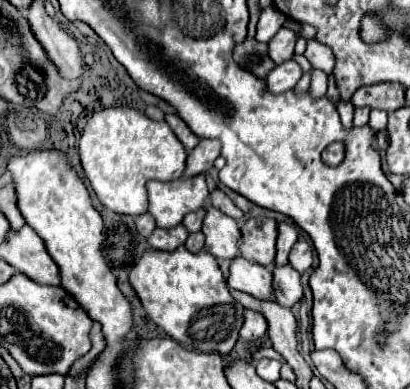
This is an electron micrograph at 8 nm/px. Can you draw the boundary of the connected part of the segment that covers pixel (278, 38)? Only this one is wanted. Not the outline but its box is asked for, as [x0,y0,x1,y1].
[268,27,298,65]

